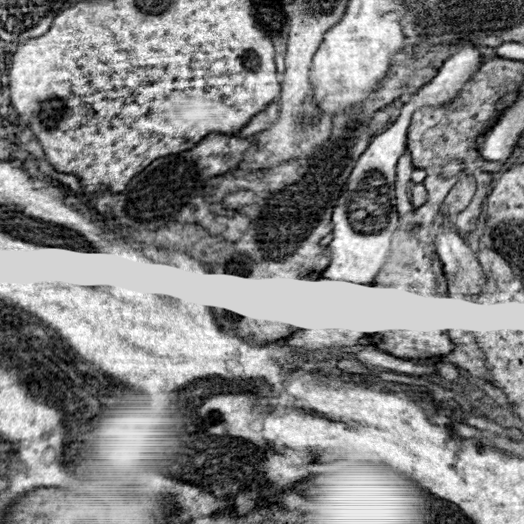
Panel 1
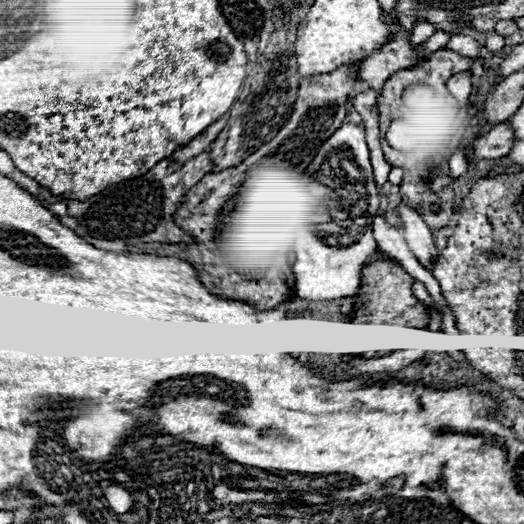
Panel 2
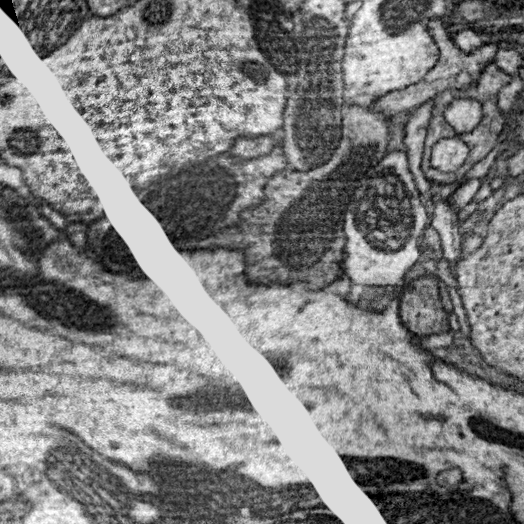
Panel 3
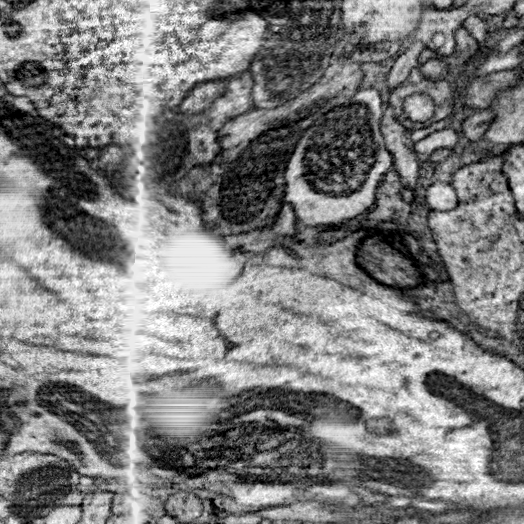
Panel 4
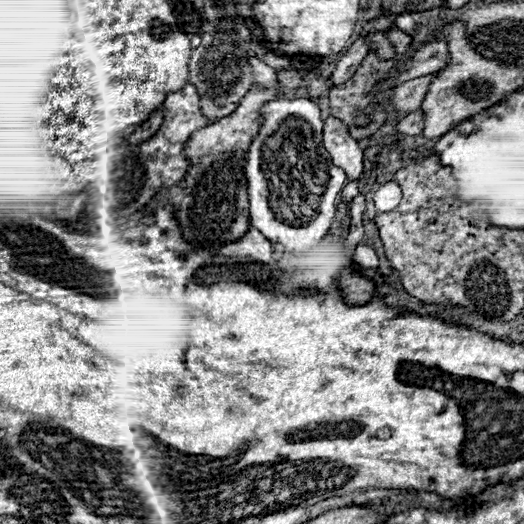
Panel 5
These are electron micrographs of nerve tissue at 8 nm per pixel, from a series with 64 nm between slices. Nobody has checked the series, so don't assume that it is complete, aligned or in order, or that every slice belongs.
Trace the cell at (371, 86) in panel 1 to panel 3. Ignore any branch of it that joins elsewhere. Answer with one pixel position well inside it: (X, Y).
(388, 51)

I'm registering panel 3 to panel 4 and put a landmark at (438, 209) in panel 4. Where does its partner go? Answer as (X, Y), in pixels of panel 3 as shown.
(465, 255)

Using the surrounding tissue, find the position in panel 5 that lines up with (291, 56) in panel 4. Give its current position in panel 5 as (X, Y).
(214, 70)

